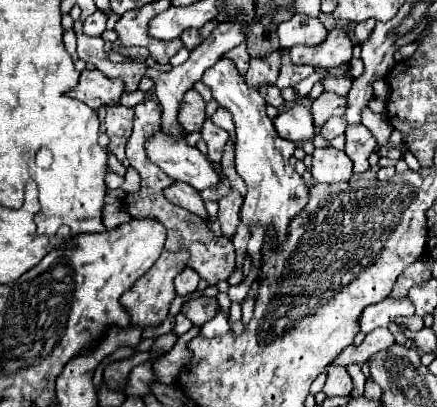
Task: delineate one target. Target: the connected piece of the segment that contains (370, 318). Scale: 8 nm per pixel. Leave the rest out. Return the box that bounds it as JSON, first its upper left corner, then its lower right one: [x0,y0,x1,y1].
[358,299,414,335]

